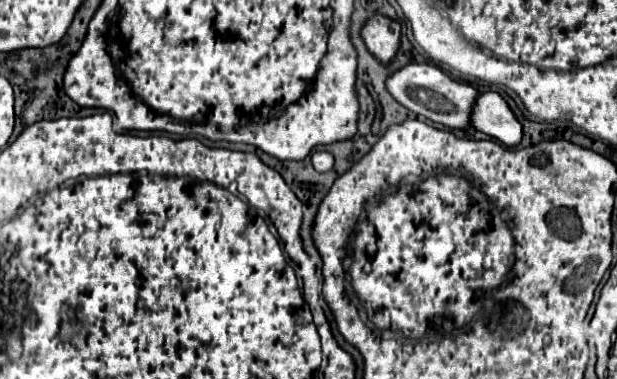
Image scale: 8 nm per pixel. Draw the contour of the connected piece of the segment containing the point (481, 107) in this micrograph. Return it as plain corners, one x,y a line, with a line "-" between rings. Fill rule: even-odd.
484,92
472,108
472,126
506,146
518,146
524,130
506,100
498,92

